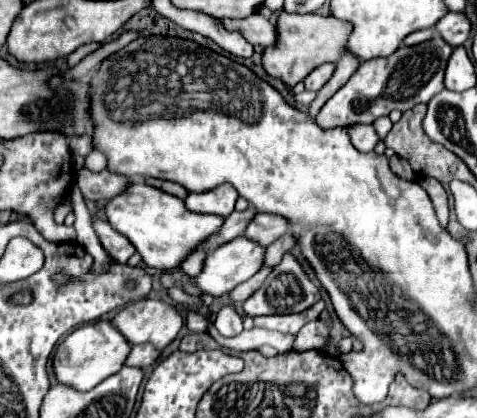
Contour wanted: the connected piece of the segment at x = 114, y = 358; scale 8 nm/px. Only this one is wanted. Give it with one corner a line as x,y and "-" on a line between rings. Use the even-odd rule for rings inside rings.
98,320
92,324
84,324
76,328
56,350
54,354
54,370
60,384
68,384
76,390
92,390
98,382
116,374
124,362
126,354
130,354
130,344
122,340
122,332
110,324
110,320

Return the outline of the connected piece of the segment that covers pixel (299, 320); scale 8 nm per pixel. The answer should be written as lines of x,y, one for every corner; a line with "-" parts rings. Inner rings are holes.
318,300
306,312
284,314
284,316
258,316
258,318
254,318
254,324
260,326
260,328
268,328
268,330
298,334
298,330
304,326
304,322
310,322
310,320
318,318
322,310
324,310
324,300

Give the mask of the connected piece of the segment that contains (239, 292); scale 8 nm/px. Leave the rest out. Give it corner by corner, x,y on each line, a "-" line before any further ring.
262,268
262,270
260,270
258,274
254,274
250,280
246,280
244,284
238,284
238,286
230,292
232,300
234,300
236,304
242,304
244,300
248,300
248,296
252,296
252,294
262,286
262,282
266,280
268,272
272,272
272,268

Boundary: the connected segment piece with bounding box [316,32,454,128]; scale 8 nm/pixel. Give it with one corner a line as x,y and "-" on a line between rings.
438,32
432,40
416,46
400,46
398,52
390,56
380,56
378,60
366,60
352,74
348,84
344,84
318,112
320,128
336,128
350,124
372,124
380,116
388,116
390,110
406,112
420,102
430,102
444,88
446,60
450,60
450,50
454,46
446,44

